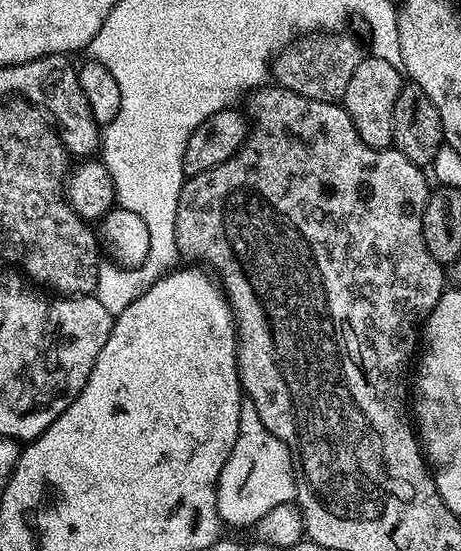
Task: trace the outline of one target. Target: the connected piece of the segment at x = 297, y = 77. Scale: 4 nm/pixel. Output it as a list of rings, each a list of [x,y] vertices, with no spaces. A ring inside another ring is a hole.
[[[311,34],[300,48],[288,47],[273,60],[273,76],[281,88],[288,88],[299,96],[313,98],[330,104],[342,101],[341,90],[346,90],[347,34]]]

